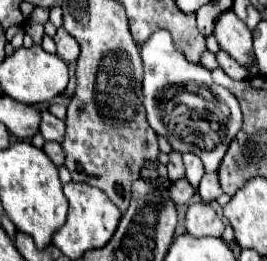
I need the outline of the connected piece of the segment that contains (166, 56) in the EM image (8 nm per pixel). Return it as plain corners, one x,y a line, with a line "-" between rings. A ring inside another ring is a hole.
163,28
153,32
153,36
149,40
145,40
145,44
137,46
141,52
141,60
143,60
143,96
145,96
145,118
149,122
149,126
155,130
155,134
167,138
167,142
177,150
177,152
193,152
201,158
205,172
215,172
219,168
221,158
225,156
225,150
229,146
229,142
233,140
233,136
241,130
241,110
239,110
239,102
225,90
225,88
215,88
211,76
211,72
207,72
203,66
199,64
191,64
187,62
181,52
175,50
173,40
169,36
169,32
165,32
-
179,82
193,82
197,86
205,86
209,88
215,98
225,104
229,108
229,118
217,122
213,118
213,114
207,114
203,106
191,106
185,102
177,102
175,104
175,96
169,98
169,88
177,86
-
211,124
221,124
221,128
213,128

